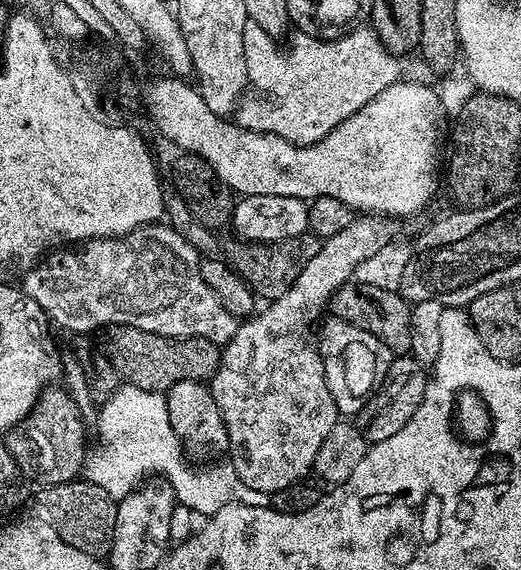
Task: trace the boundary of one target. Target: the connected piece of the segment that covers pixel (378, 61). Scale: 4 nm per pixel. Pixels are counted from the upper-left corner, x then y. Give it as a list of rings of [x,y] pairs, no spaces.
[[[248,23],[244,27],[244,57],[246,64],[252,64],[252,76],[256,76],[256,85],[252,89],[260,88],[260,100],[252,100],[252,124],[256,124],[256,132],[272,132],[276,136],[286,138],[292,144],[313,144],[318,142],[334,126],[346,122],[350,114],[354,114],[366,106],[386,86],[397,83],[401,79],[401,57],[393,52],[387,52],[380,44],[378,34],[371,27],[361,26],[347,32],[337,40],[319,40],[313,36],[296,34],[283,52],[279,48],[277,37],[266,34],[262,26]]]

